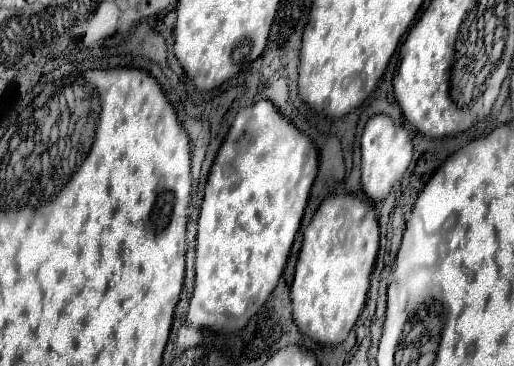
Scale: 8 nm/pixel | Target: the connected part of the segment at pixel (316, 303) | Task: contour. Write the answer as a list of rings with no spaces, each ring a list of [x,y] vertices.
[[[330,195],[320,209],[316,211],[312,223],[308,225],[302,241],[302,249],[296,263],[296,275],[292,281],[292,305],[294,305],[294,321],[302,335],[322,343],[322,345],[340,345],[354,323],[358,321],[366,293],[370,287],[370,273],[374,269],[374,261],[378,255],[378,219],[374,205],[370,201],[364,201],[356,195]]]

